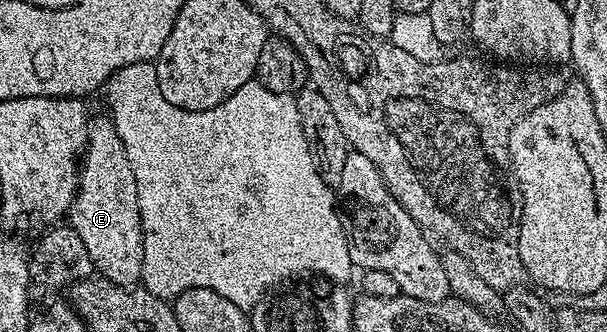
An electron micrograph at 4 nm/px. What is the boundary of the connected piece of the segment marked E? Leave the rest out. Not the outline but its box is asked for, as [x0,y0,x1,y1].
[69,119,143,286]

